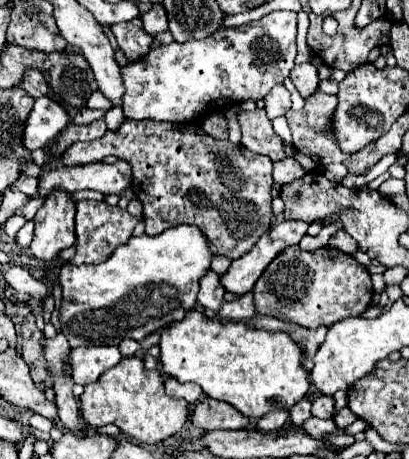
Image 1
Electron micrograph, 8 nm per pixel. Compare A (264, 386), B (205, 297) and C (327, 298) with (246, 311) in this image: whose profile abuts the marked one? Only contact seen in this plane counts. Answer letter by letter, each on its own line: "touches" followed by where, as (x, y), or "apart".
A: touches (236, 320)
B: touches (216, 309)
C: touches (253, 303)

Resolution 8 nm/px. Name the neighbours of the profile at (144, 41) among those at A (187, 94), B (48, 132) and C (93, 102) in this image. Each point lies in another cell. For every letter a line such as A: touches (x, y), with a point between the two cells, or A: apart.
A: touches (140, 57)
B: apart
C: apart

